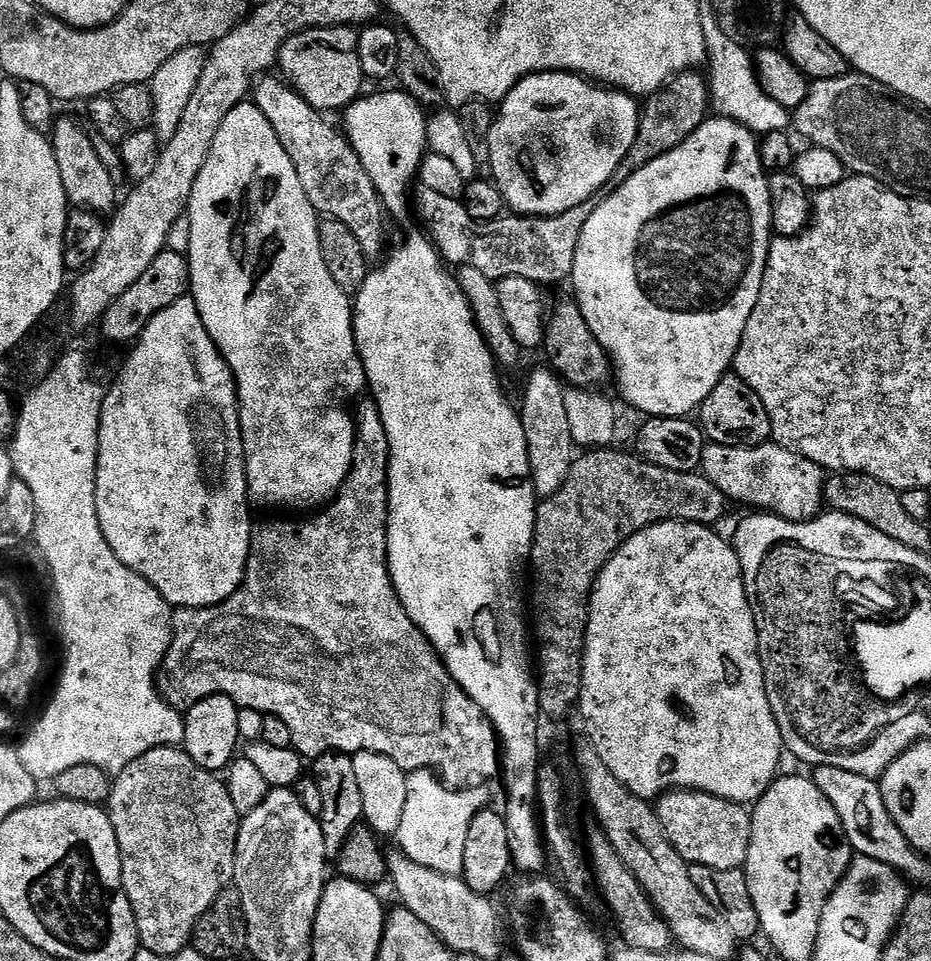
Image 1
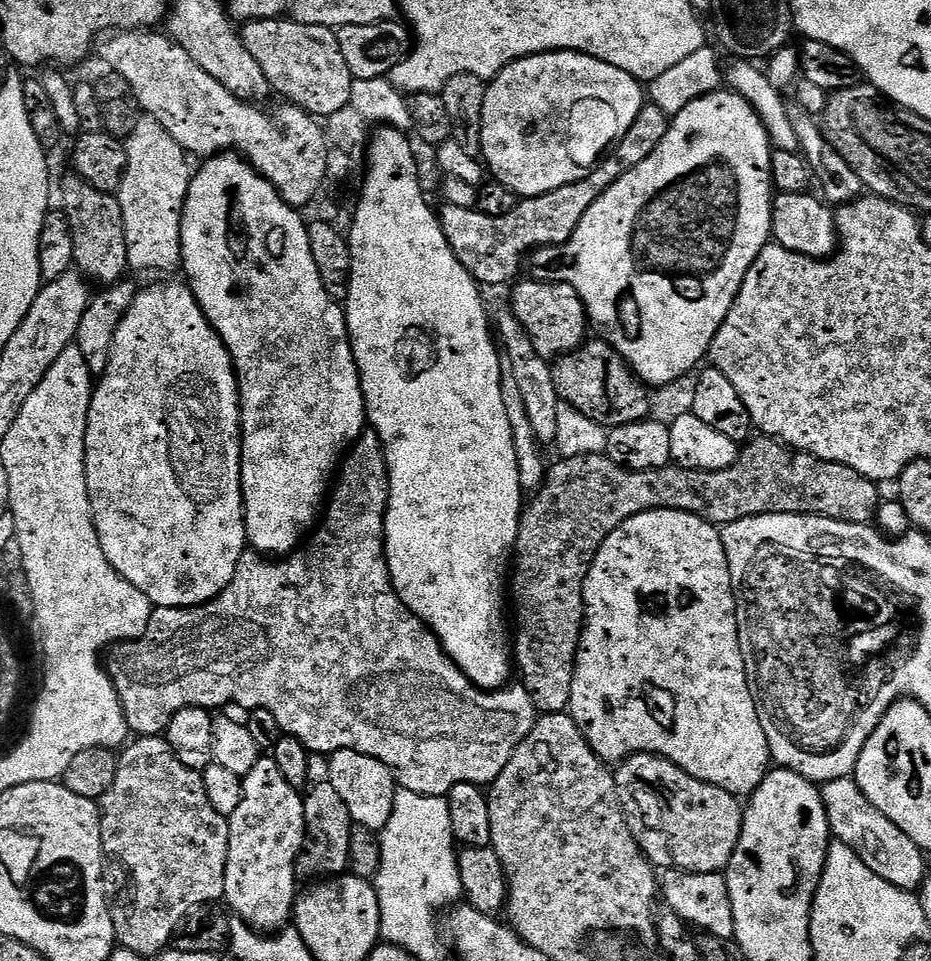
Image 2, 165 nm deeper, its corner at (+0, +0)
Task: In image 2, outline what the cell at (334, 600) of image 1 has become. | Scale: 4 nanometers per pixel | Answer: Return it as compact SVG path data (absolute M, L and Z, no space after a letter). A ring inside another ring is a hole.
M368 428L356 439L341 465L338 483L326 504L324 525L323 520L319 525L320 544L312 544L309 548L301 547L279 562L265 558L259 552L245 550L230 586L222 595L216 596L209 604L201 604L199 608L156 608L140 639L117 644L111 649L112 661L107 661L106 667L112 677L112 684L116 687L120 705L124 708L129 729L140 738L160 736L167 733L168 724L174 714L178 714L178 710L217 710L216 708L224 708L227 704L241 704L244 710L270 710L277 718L282 732L298 738L308 747L309 753L331 754L338 750L354 750L382 762L386 767L395 770L396 783L400 788L416 794L445 797L456 785L491 785L509 764L517 746L534 730L538 719L536 707L523 683L516 682L495 690L485 690L472 683L471 678L444 652L440 639L433 634L432 629L405 606L400 595L396 593L396 587L392 585L392 575L384 553L384 515L387 509L388 467L384 457L384 444L378 434Z

